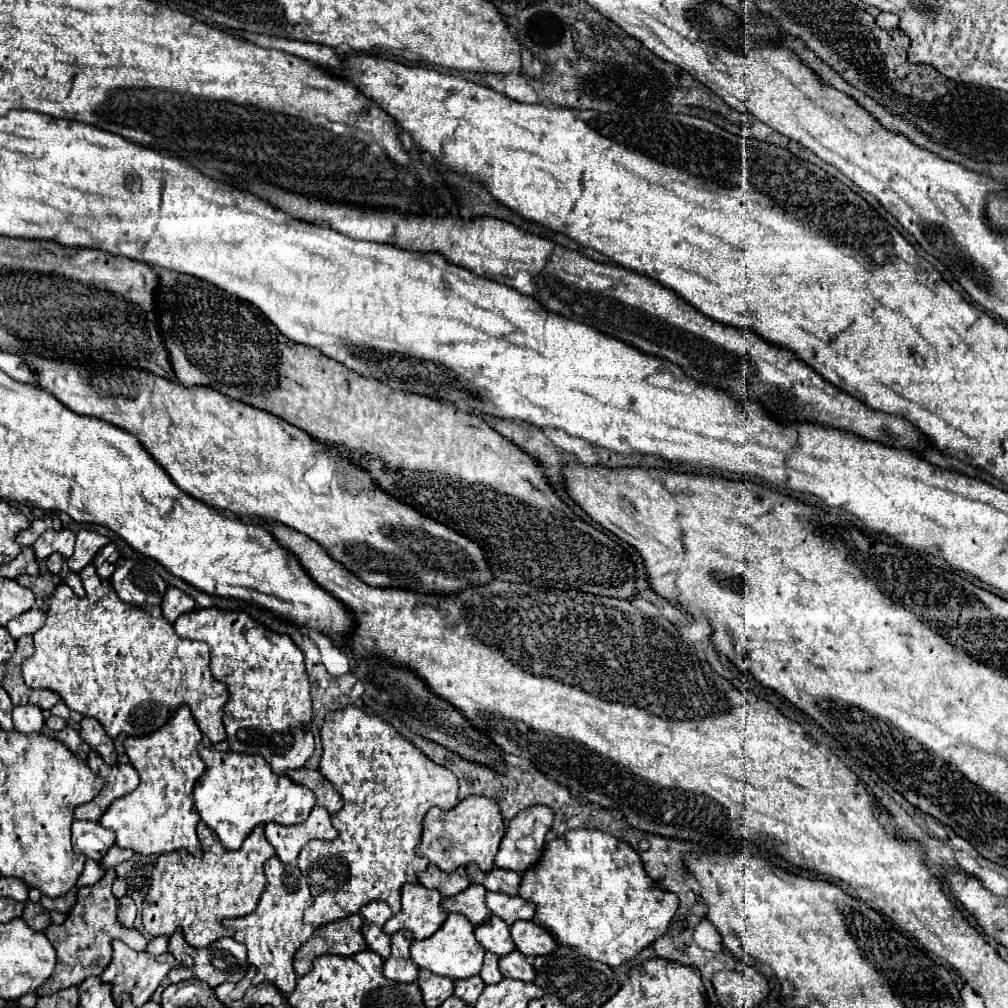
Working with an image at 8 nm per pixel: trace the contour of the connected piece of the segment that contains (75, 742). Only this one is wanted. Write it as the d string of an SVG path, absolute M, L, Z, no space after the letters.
M66 726L64 730L60 730L60 732L54 732L54 738L58 738L60 742L64 742L78 758L82 758L82 760L86 760L88 758L88 754L84 754L84 742L82 742L82 738L80 738L80 732L78 730L74 730L74 728L70 728L70 726Z

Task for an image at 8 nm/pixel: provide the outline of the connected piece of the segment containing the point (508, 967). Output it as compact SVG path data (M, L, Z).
M510 952L506 956L500 958L500 972L506 978L516 978L516 980L524 980L524 982L532 982L534 980L534 968L528 962L528 958L520 952Z

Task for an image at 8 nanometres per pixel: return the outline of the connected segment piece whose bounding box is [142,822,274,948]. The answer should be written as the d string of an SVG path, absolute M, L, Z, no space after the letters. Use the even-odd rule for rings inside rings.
M200 822L198 832L200 842L204 844L202 858L180 852L162 854L158 858L142 910L142 924L148 934L170 936L174 930L182 930L186 942L194 948L204 948L218 938L229 937L225 936L225 930L229 928L222 925L222 920L248 916L256 908L260 892L266 886L262 866L274 856L274 848L264 838L264 824L248 834L238 852L224 850L210 830L206 830L208 834L202 834L202 830L206 830L206 826Z

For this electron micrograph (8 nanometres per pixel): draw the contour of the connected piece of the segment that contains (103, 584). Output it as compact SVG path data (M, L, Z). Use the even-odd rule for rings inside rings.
M88 564L80 572L86 596L78 598L66 584L60 584L50 596L50 608L46 612L46 624L34 632L36 652L24 660L22 676L30 688L48 688L62 696L70 710L84 716L94 716L108 736L116 738L120 732L128 736L142 736L162 728L182 704L188 704L202 734L212 742L226 738L222 726L222 708L228 700L228 688L218 682L210 672L210 652L204 642L180 638L174 626L164 620L160 608L152 612L144 606L122 602L112 584L96 574L96 568Z

